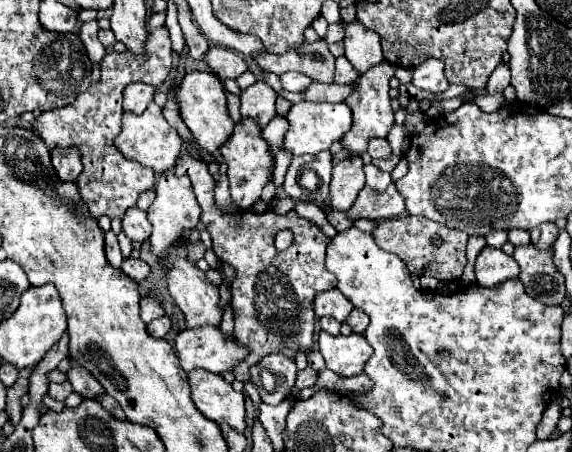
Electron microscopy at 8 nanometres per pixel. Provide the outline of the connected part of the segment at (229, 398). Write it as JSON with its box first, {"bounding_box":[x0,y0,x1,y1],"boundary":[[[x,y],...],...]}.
{"bounding_box":[188,370,244,432],"boundary":[[[208,370],[188,372],[188,384],[194,406],[216,424],[228,424],[234,430],[244,432],[244,394],[236,392],[222,376]]]}

